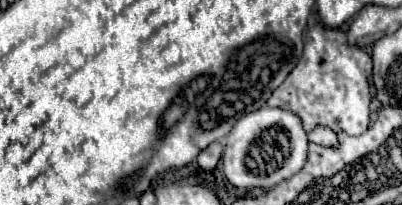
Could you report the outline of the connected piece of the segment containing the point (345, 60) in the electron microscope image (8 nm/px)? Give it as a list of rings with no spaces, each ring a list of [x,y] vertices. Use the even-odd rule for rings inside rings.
[[[316,22],[304,32],[302,58],[282,82],[282,86],[274,90],[266,104],[290,110],[300,116],[306,132],[318,124],[324,124],[334,132],[344,130],[350,136],[360,136],[368,130],[370,124],[370,74],[372,58],[366,48],[350,46],[344,30],[324,28]]]

